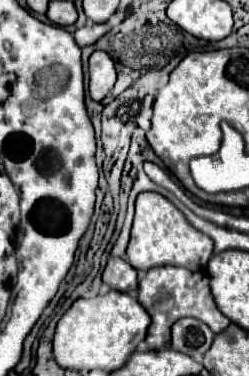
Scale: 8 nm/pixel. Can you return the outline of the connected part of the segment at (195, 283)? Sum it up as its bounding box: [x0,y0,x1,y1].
[138,266,230,350]

